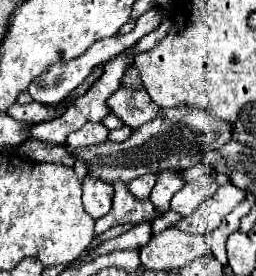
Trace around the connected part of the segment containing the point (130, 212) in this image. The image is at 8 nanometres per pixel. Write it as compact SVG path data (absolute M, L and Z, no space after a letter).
M118 181L114 183L114 203L110 213L95 222L94 237L102 235L104 231L116 225L126 225L126 223L152 223L157 217L157 211L149 200L139 200L128 191L126 183Z

